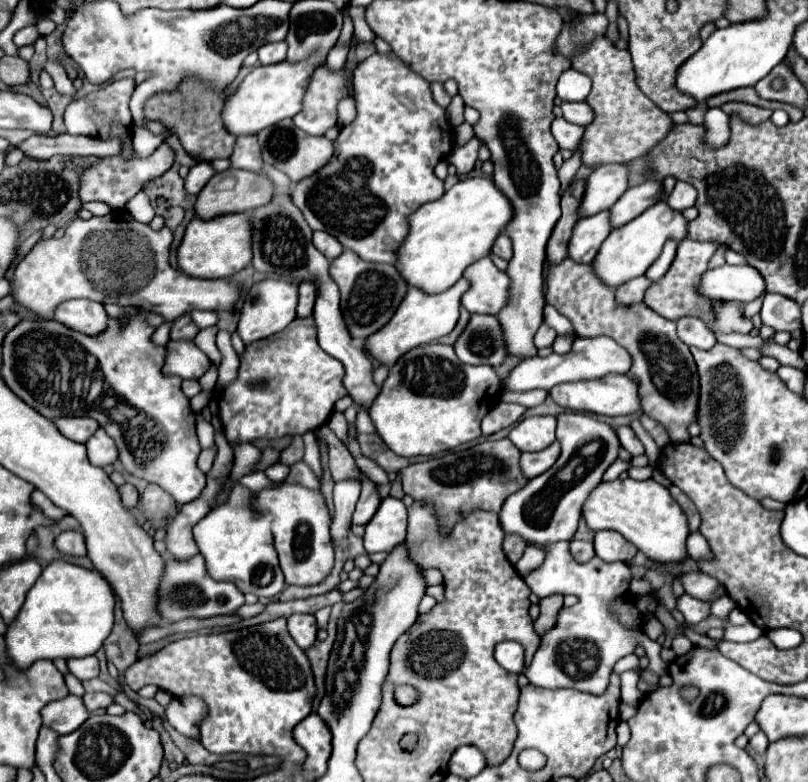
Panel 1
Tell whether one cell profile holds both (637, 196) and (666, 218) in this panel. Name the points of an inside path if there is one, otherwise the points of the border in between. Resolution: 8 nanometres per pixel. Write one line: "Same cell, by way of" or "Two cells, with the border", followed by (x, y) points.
Two cells, with the border (613, 228), (624, 226), (627, 222), (634, 220), (639, 214), (643, 214), (647, 208), (661, 201)

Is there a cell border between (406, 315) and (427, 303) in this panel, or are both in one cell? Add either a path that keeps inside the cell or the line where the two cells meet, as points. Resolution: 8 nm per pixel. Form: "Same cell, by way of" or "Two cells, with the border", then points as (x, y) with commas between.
Same cell, by way of (417, 310)

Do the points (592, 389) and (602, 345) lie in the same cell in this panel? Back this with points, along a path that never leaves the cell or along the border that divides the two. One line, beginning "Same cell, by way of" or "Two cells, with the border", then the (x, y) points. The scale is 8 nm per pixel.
Two cells, with the border (548, 393), (551, 391), (551, 388), (557, 387), (557, 384), (582, 379), (594, 380), (610, 373), (627, 373)

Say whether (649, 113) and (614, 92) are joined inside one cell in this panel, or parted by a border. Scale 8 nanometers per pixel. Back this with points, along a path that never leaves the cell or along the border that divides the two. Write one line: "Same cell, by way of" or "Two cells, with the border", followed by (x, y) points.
Same cell, by way of (626, 105)

